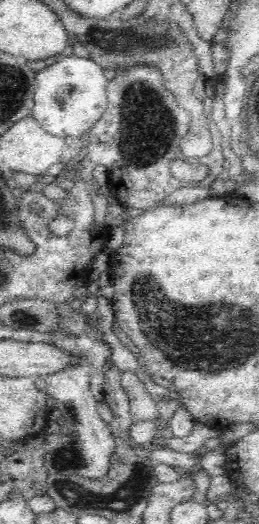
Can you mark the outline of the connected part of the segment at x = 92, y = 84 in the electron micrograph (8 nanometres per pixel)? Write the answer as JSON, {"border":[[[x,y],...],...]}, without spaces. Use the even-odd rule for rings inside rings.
{"border":[[[65,55],[54,64],[37,72],[34,104],[31,115],[38,124],[54,136],[82,136],[86,134],[106,110],[109,80],[96,61]]]}

